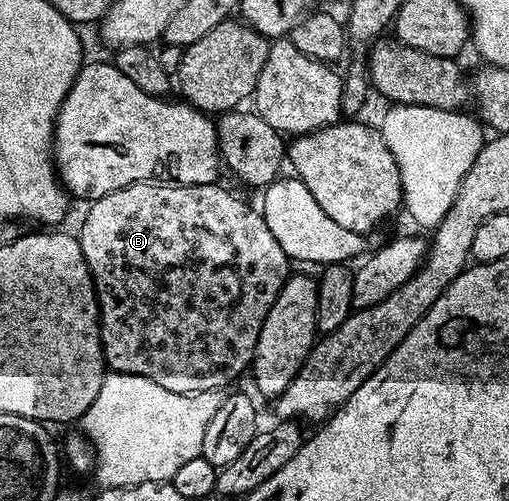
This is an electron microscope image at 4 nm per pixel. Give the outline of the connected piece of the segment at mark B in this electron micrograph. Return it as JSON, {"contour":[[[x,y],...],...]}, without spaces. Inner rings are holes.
{"contour":[[[149,181],[147,183],[135,183],[134,185],[126,185],[122,189],[118,189],[114,193],[106,193],[106,197],[101,199],[93,199],[87,204],[88,212],[84,215],[84,220],[80,223],[80,231],[78,230],[78,238],[80,248],[82,249],[82,257],[88,266],[88,272],[92,274],[92,286],[96,289],[96,304],[100,307],[100,340],[102,341],[102,353],[104,354],[104,362],[108,371],[117,371],[118,373],[130,373],[138,377],[146,377],[150,381],[154,381],[154,385],[162,385],[162,389],[170,389],[170,393],[182,393],[189,395],[190,393],[202,393],[203,391],[218,391],[227,388],[227,383],[232,383],[240,374],[247,372],[252,366],[252,358],[256,352],[258,345],[258,333],[262,333],[262,325],[266,321],[266,317],[270,313],[270,309],[274,305],[274,301],[278,297],[278,293],[282,289],[282,285],[288,280],[290,274],[290,260],[288,254],[282,249],[282,245],[278,245],[278,241],[274,241],[274,233],[270,233],[270,228],[266,225],[263,214],[259,210],[256,211],[244,199],[239,199],[232,191],[220,187],[219,182],[207,183],[206,185],[182,185],[171,181]]]}

